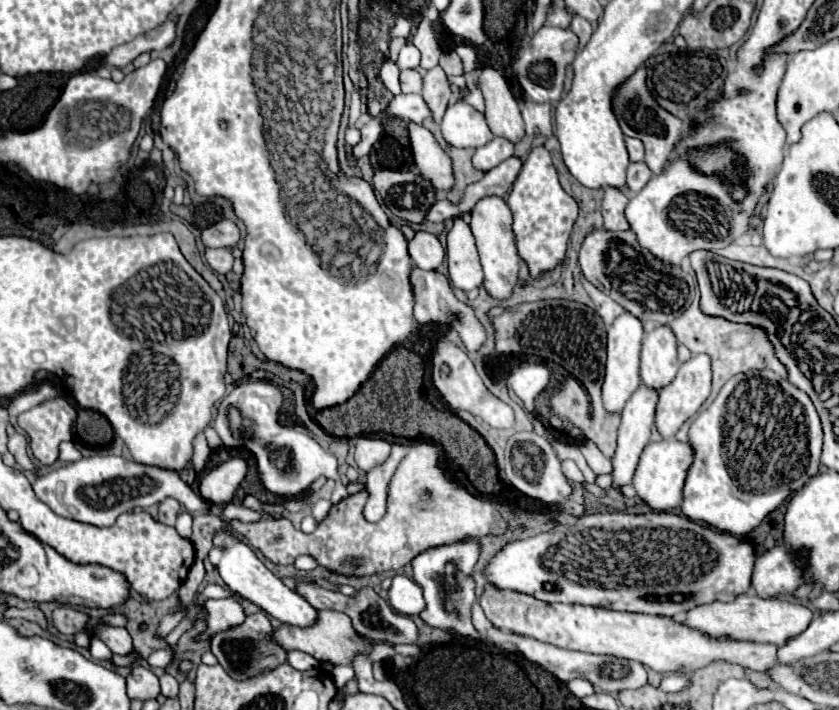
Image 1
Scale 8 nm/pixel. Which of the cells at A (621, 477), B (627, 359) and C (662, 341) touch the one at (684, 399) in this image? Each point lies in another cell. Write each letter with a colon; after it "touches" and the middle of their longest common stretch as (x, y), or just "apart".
A: touches (655, 410)
B: apart
C: touches (671, 380)

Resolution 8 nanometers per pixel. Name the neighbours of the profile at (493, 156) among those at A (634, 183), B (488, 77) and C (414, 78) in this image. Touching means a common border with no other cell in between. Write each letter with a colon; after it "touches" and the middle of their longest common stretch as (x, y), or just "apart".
A: apart
B: touches (506, 138)
C: apart

